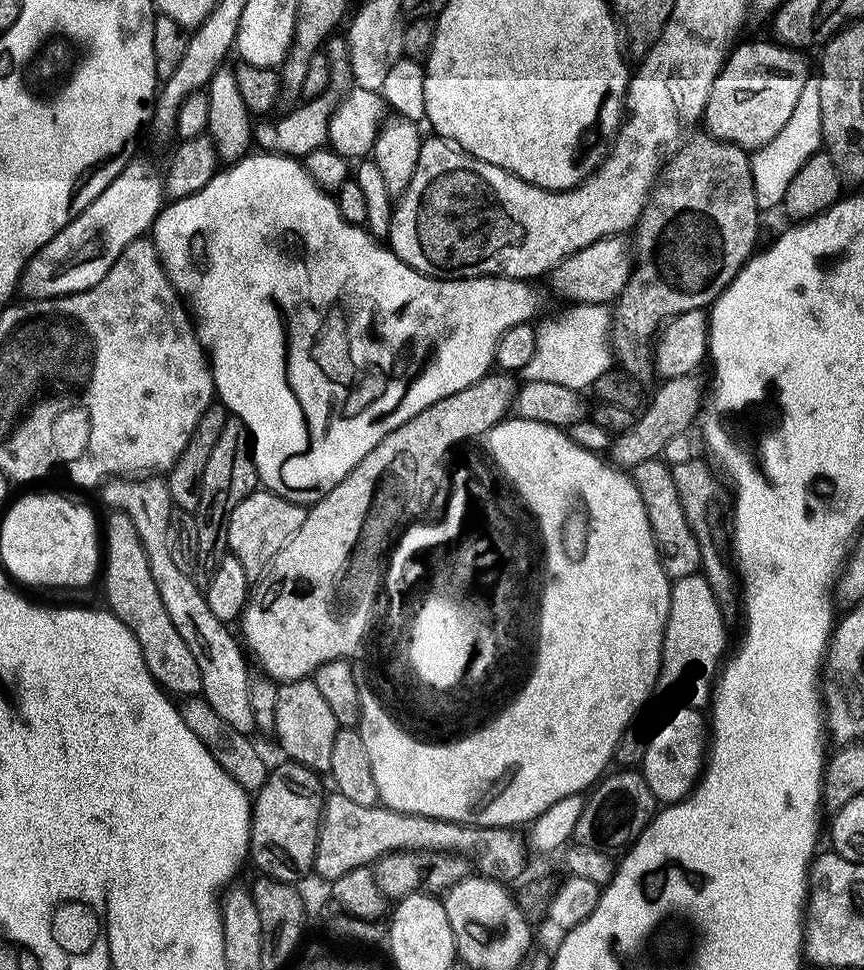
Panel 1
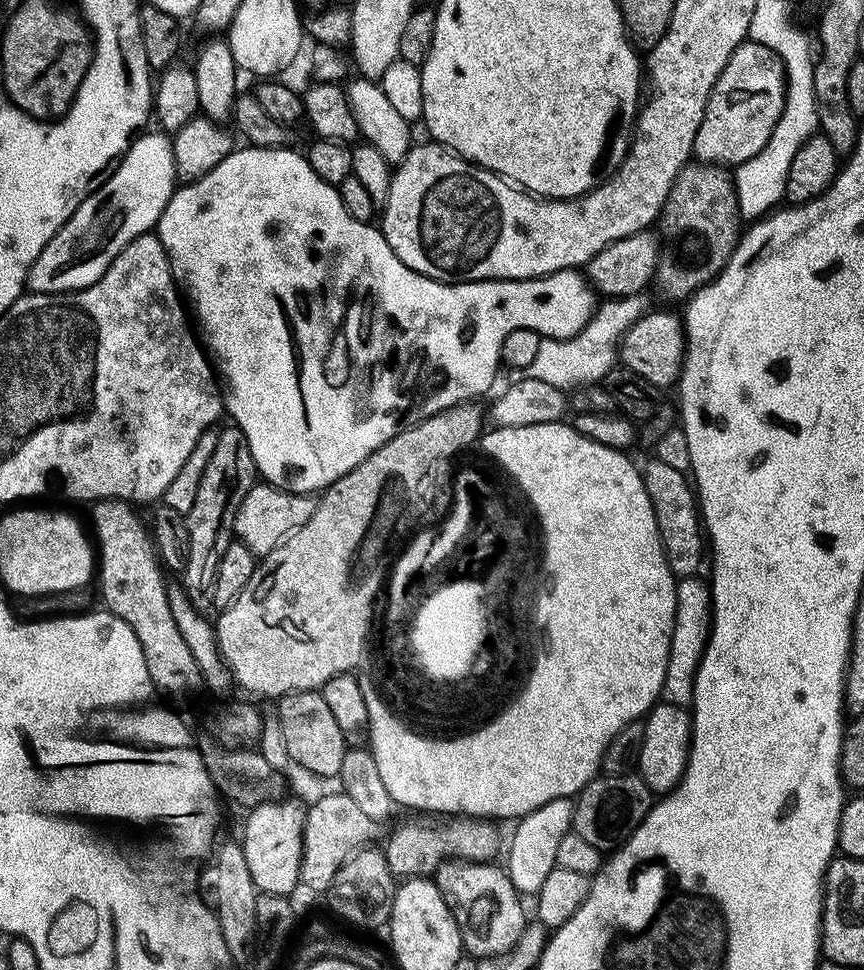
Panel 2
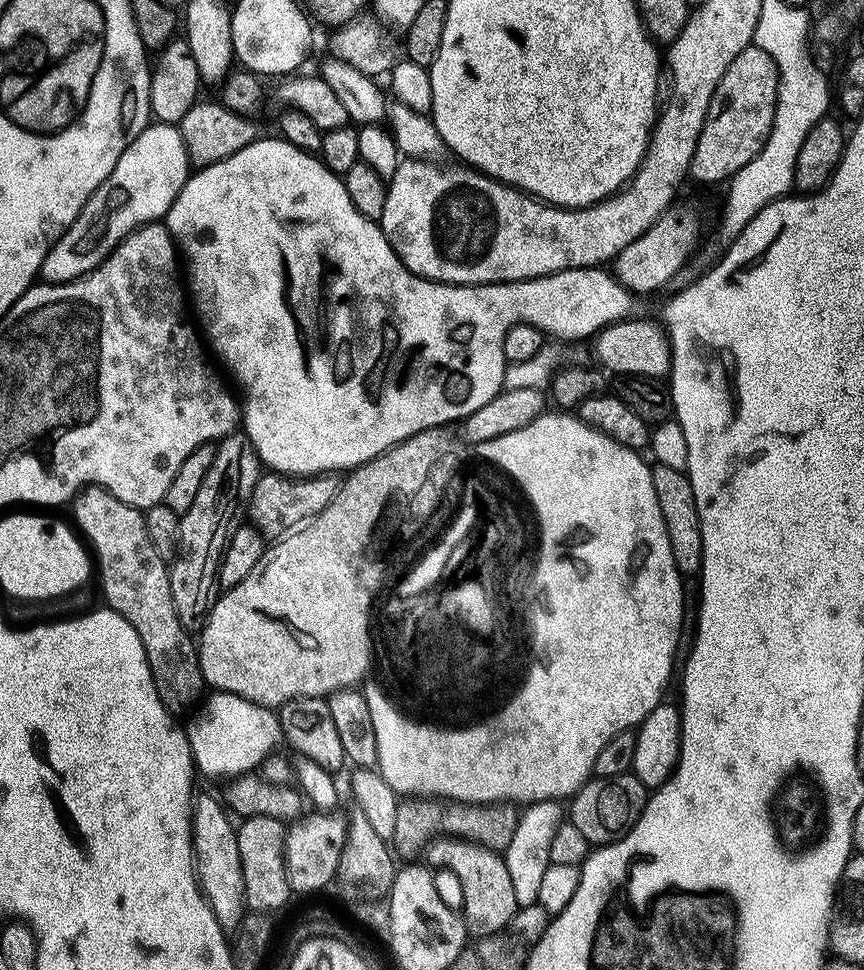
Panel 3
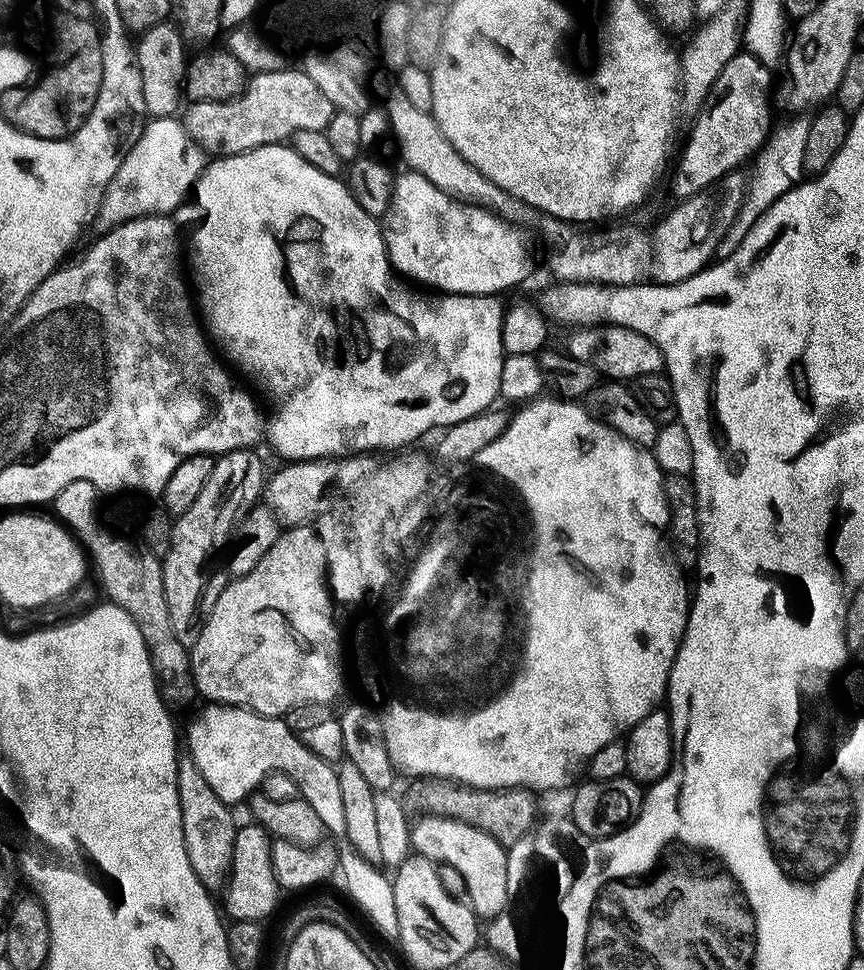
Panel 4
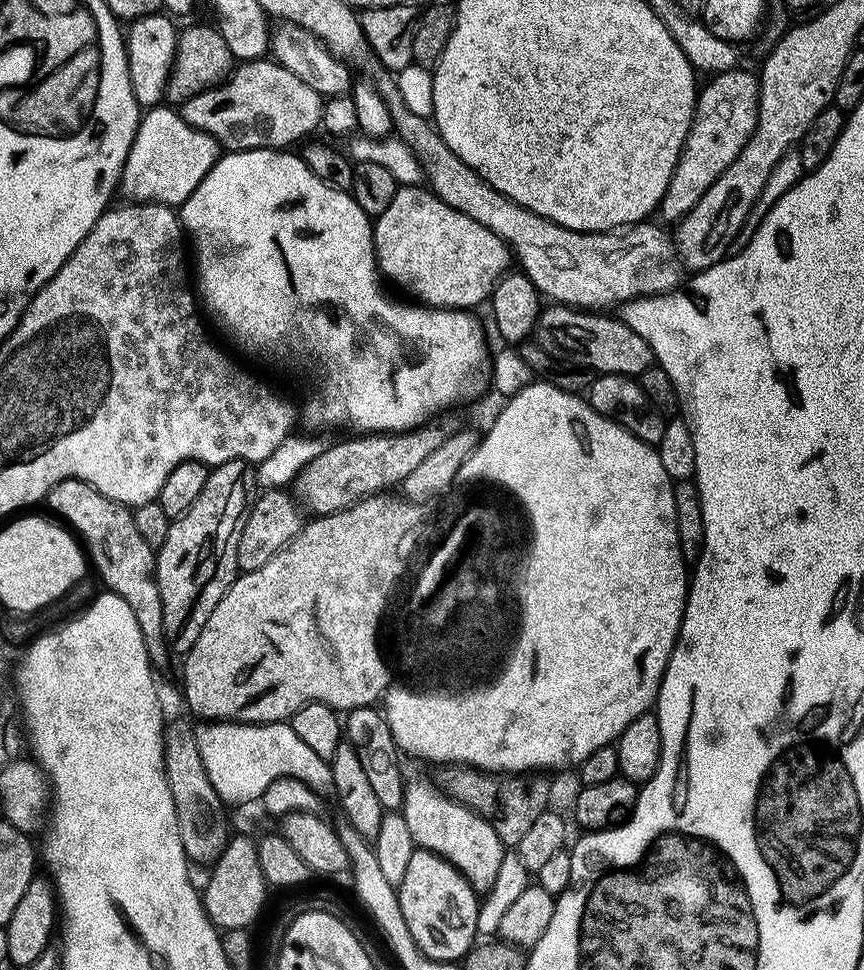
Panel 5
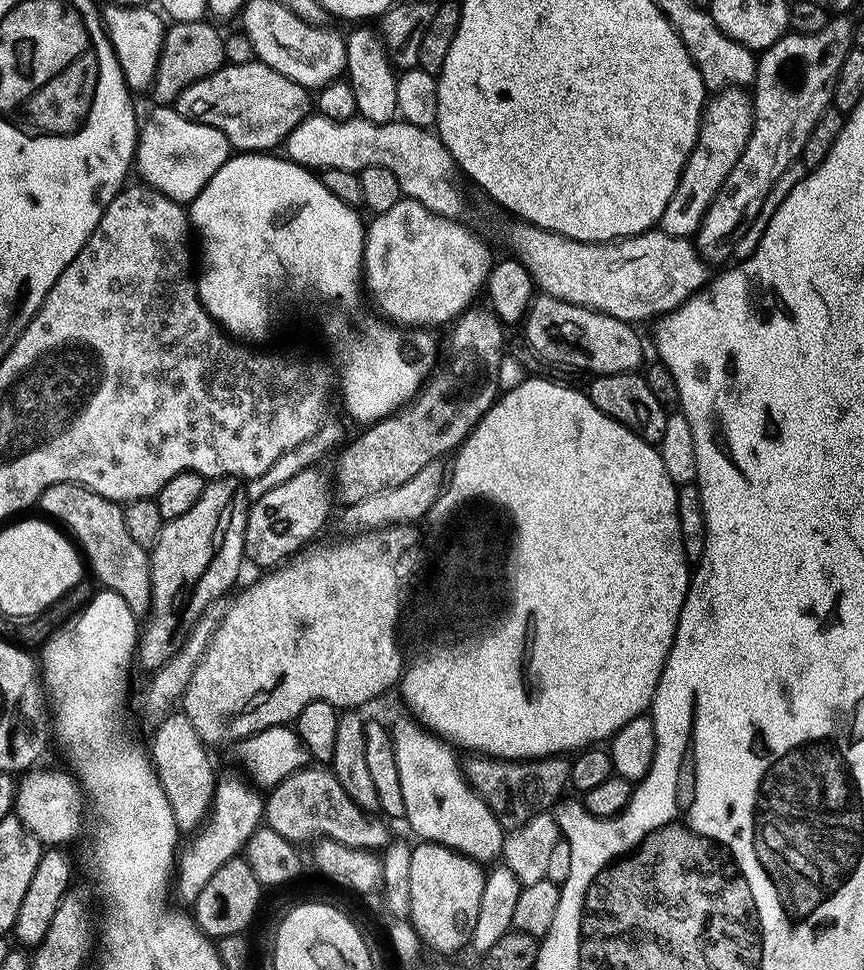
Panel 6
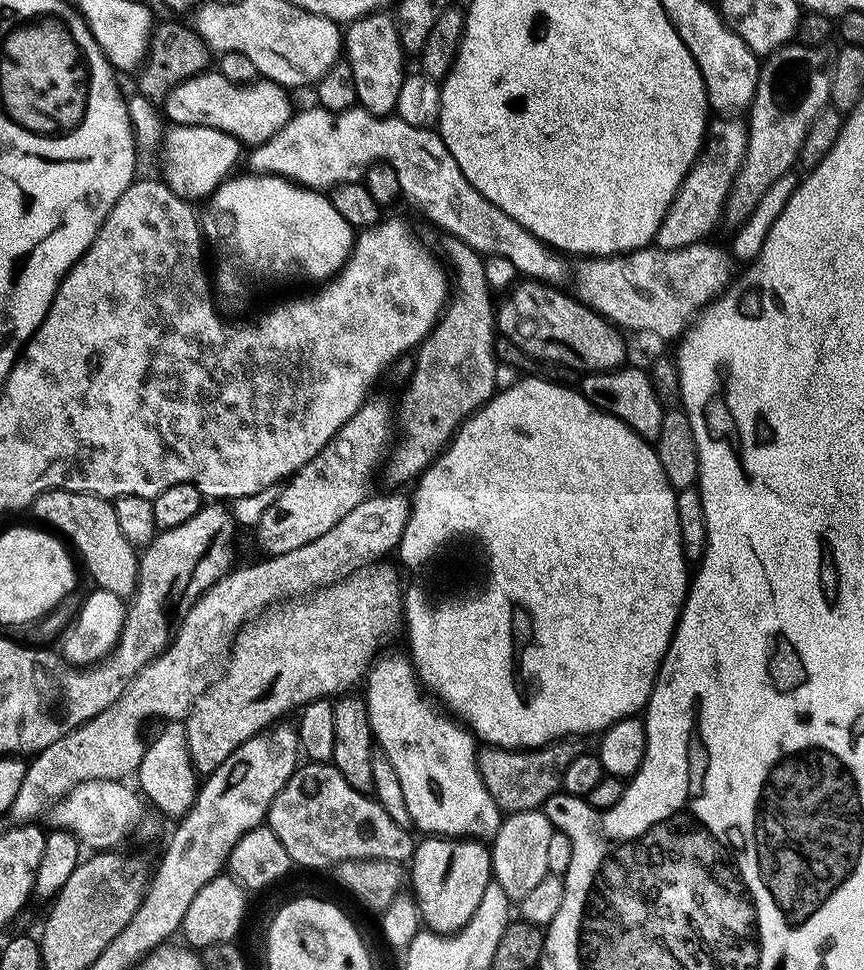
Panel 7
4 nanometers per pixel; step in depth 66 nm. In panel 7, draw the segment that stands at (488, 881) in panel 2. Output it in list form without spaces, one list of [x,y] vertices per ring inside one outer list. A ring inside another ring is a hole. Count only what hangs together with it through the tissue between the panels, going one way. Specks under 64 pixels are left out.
[[[407,655],[383,656],[372,661],[363,685],[362,699],[368,706],[375,743],[379,751],[390,758],[394,771],[398,773],[398,782],[402,782],[402,795],[406,798],[406,810],[410,810],[413,825],[417,829],[420,827],[424,834],[433,836],[491,841],[500,829],[502,813],[494,798],[490,798],[490,790],[486,790],[486,782],[482,782],[482,774],[476,765],[477,741],[463,723],[445,714],[429,699]]]

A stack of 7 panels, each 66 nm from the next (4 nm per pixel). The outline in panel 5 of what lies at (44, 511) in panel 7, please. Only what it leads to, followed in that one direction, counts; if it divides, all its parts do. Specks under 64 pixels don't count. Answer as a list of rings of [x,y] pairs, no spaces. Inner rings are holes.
[[[81,480],[58,482],[58,486],[48,493],[46,504],[61,516],[59,519],[65,525],[74,529],[90,557],[91,567],[93,564],[97,574],[104,579],[103,587],[134,610],[134,619],[138,621],[138,630],[142,630],[149,660],[157,669],[166,667],[170,649],[162,626],[162,594],[158,594],[156,581],[156,554],[153,548],[146,546],[142,534],[138,534],[138,526],[134,526],[132,517],[133,509],[127,504],[114,502],[114,498],[106,498],[106,494]]]

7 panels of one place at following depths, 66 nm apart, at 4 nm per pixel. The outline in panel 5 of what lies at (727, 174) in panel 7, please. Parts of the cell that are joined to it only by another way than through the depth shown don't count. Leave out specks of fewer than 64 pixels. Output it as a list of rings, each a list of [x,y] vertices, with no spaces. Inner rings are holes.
[[[737,66],[728,72],[715,73],[709,80],[712,81],[705,88],[703,85],[699,89],[696,113],[678,158],[678,166],[674,166],[670,186],[666,186],[666,194],[662,194],[660,199],[658,216],[661,216],[661,221],[678,222],[690,214],[690,210],[698,206],[698,198],[702,198],[714,182],[718,182],[718,174],[722,174],[722,170],[726,170],[726,166],[742,154],[746,142],[750,142],[758,126],[760,81],[755,71],[747,72],[743,66]]]

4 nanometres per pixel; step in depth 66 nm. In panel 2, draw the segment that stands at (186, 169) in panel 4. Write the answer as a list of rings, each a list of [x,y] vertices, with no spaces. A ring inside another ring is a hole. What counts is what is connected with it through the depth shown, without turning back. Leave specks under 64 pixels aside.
[[[159,131],[147,132],[133,139],[115,167],[97,183],[78,210],[74,210],[58,234],[46,242],[42,254],[38,254],[37,265],[56,264],[56,280],[60,283],[57,285],[83,286],[98,282],[120,251],[130,246],[134,238],[149,235],[160,221],[166,202],[170,202],[178,187],[176,167],[171,139]]]

